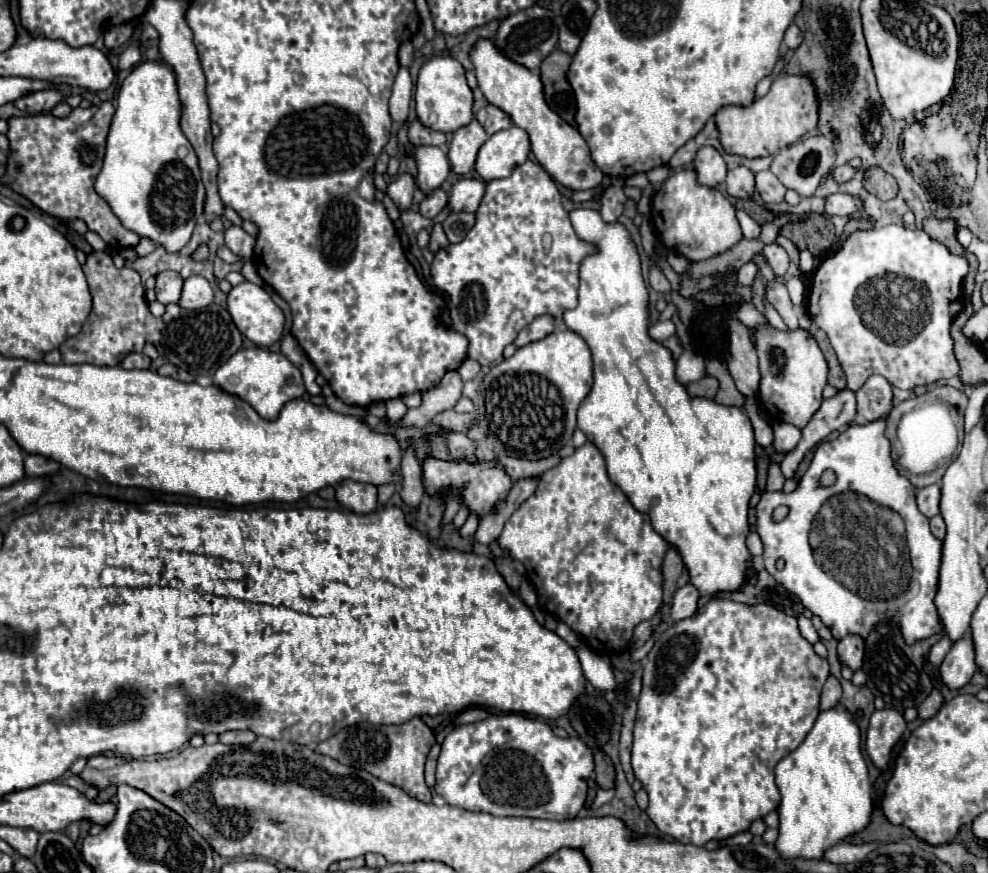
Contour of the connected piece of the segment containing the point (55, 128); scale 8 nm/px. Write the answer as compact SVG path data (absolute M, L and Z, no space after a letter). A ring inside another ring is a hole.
M112 102L100 106L74 108L66 118L56 118L50 112L10 116L6 138L10 142L10 156L4 178L10 180L14 192L28 198L46 214L62 220L84 220L88 230L100 234L110 248L134 248L138 234L126 230L112 214L110 206L94 192L94 180L102 168L106 136L114 116Z

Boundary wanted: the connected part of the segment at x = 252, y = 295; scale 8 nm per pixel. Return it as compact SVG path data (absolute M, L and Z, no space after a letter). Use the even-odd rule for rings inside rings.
M252 282L234 286L228 294L228 312L238 330L256 346L272 346L282 338L284 314L270 294Z

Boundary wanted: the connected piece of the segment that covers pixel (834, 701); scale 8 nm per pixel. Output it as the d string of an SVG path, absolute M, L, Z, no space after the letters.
M830 676L824 684L824 690L822 690L822 698L820 698L820 710L832 710L838 706L838 700L840 700L840 694L842 694L842 688L840 688L840 682Z

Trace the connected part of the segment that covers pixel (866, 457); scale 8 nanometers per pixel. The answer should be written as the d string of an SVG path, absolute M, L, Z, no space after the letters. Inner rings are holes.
M886 420L868 422L864 426L850 424L836 440L818 444L810 468L798 482L792 494L764 492L758 506L756 532L764 542L764 566L766 570L792 594L796 594L804 608L820 616L822 624L830 628L836 640L850 634L868 638L880 622L890 616L892 626L898 626L908 646L918 640L930 638L932 628L938 628L938 614L934 610L934 594L938 588L940 568L940 540L930 532L928 518L916 506L912 484L900 476L890 456L890 442L884 436ZM824 470L836 472L832 488L820 488L818 480ZM776 506L788 506L788 516L774 524L772 510ZM776 558L784 558L784 570L776 570Z

